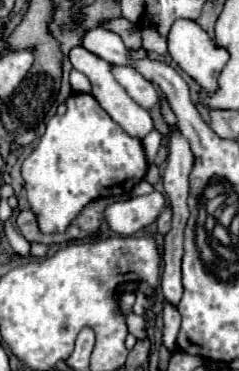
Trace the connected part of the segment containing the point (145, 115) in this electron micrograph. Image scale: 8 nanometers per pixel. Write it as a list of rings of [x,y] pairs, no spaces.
[[[77,47],[77,49],[71,49],[69,61],[73,63],[73,67],[75,67],[77,71],[81,71],[81,73],[85,73],[85,75],[89,77],[89,81],[91,81],[91,85],[93,85],[93,93],[91,93],[91,95],[93,95],[93,97],[99,101],[99,105],[111,115],[111,119],[121,125],[121,129],[123,129],[127,135],[131,135],[131,137],[135,137],[135,139],[145,139],[145,135],[153,131],[153,121],[151,121],[149,111],[145,111],[143,107],[139,107],[139,105],[127,95],[127,91],[123,91],[123,87],[115,81],[113,73],[111,73],[111,65],[109,65],[105,59],[95,57],[93,53],[89,53],[89,51],[83,49],[83,47]]]

